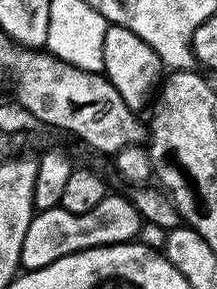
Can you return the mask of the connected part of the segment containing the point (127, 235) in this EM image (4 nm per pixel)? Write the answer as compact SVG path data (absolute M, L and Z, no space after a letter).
M116 192L109 193L108 197L102 200L102 204L97 204L91 212L75 214L66 212L59 205L39 211L33 217L30 228L26 228L23 269L46 268L46 264L54 264L54 260L62 260L62 256L70 256L86 248L133 241L140 231L141 223L140 213L136 211L136 205L132 203L131 197L124 195L123 198Z

